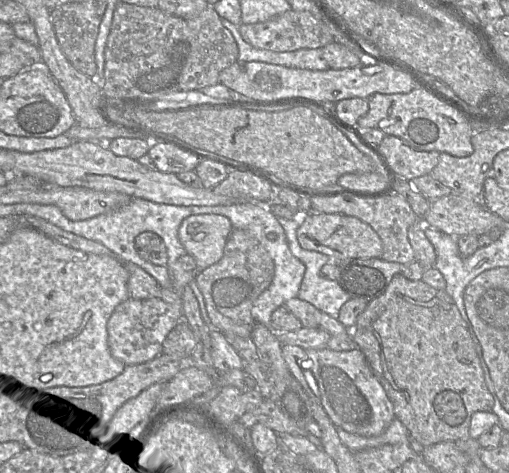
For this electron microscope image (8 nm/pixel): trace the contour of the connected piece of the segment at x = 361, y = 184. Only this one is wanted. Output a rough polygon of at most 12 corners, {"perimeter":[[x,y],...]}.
{"perimeter":[[348,131],[345,136],[373,162],[373,172],[345,174],[343,188],[376,192],[386,182],[377,156]]}

